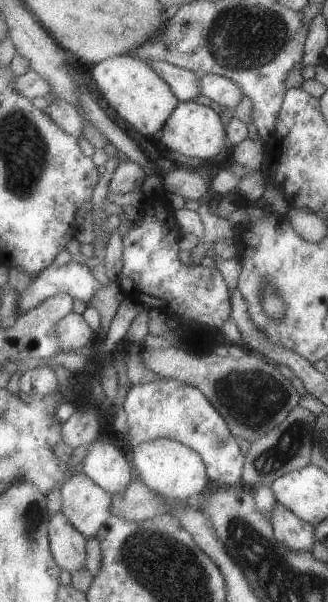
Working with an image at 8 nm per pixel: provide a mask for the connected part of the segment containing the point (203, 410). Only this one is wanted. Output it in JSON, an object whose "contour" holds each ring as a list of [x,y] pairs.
{"contour":[[[156,373],[158,377],[153,381],[148,381],[148,383],[144,385],[136,385],[132,386],[130,393],[127,395],[127,400],[125,401],[123,407],[128,417],[128,426],[129,426],[129,439],[132,444],[142,444],[151,440],[156,440],[159,438],[171,438],[181,443],[187,444],[191,446],[194,450],[197,450],[201,453],[202,456],[205,457],[205,461],[207,467],[209,468],[209,477],[212,482],[218,485],[226,485],[226,486],[243,486],[244,485],[244,475],[245,475],[245,466],[247,461],[247,456],[244,455],[244,451],[242,451],[242,447],[240,447],[240,439],[234,436],[234,433],[231,431],[230,425],[226,420],[226,417],[222,415],[222,413],[214,406],[214,403],[210,401],[210,399],[198,388],[195,386],[190,386],[186,383],[181,383],[179,380],[162,378],[159,380],[159,374]]]}

